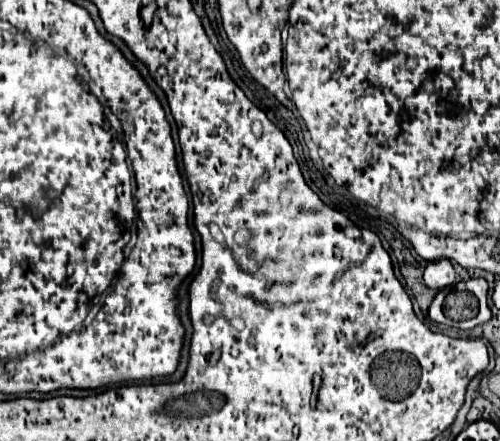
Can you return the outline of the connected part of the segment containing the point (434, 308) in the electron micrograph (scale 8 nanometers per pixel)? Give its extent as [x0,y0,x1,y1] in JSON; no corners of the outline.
[428,293,454,326]

